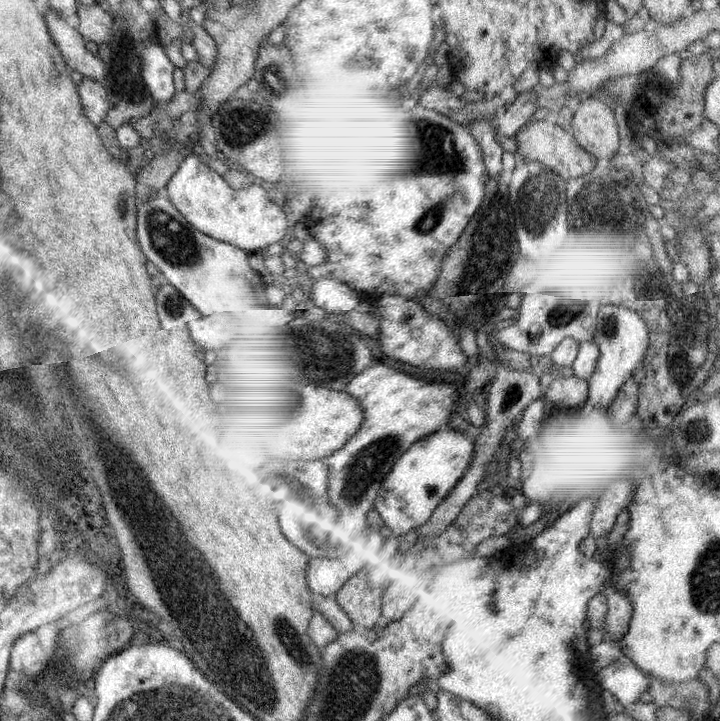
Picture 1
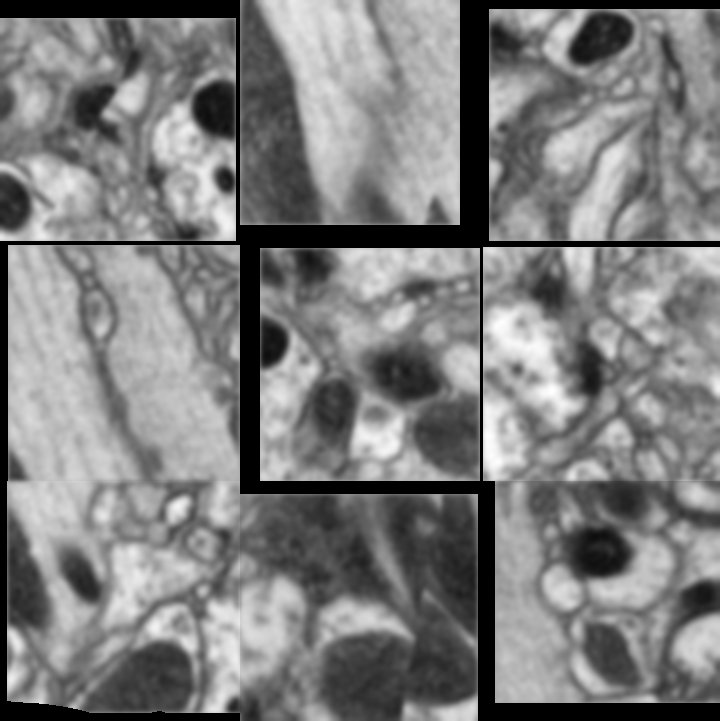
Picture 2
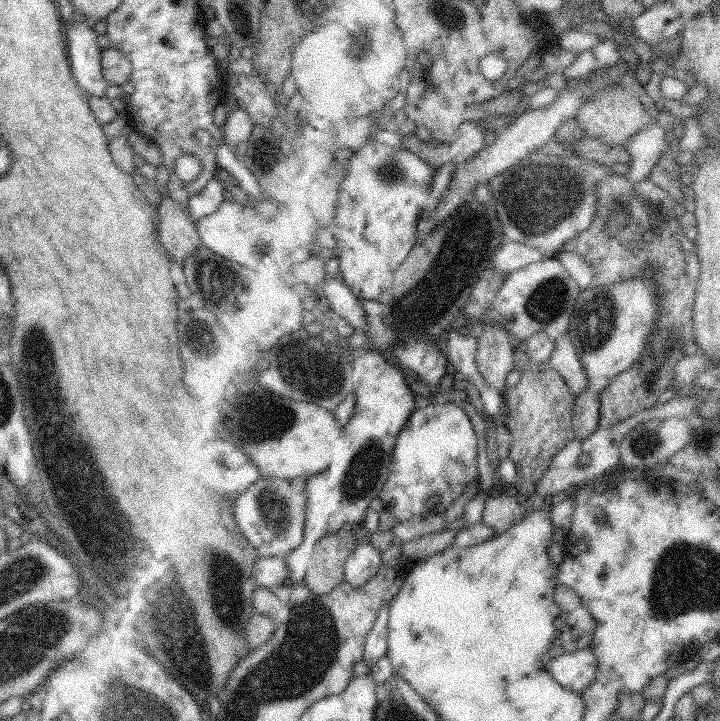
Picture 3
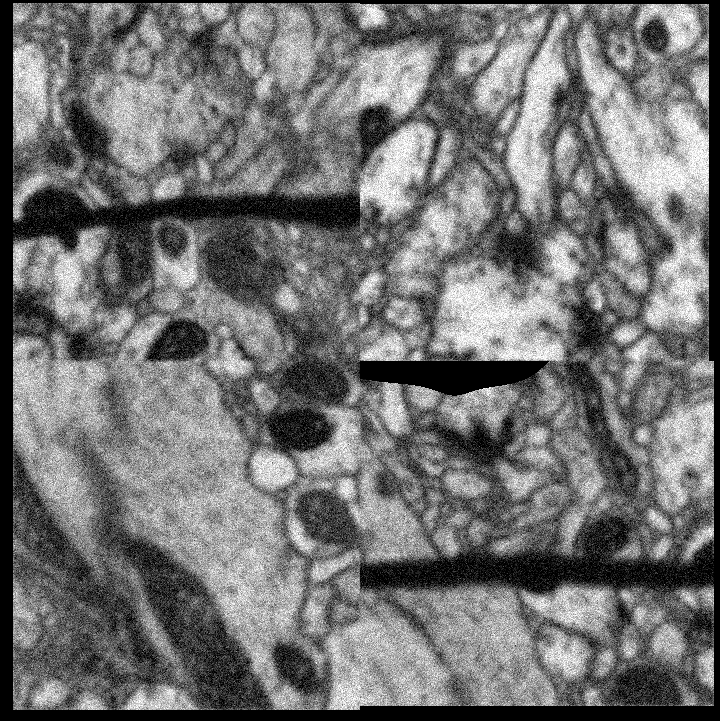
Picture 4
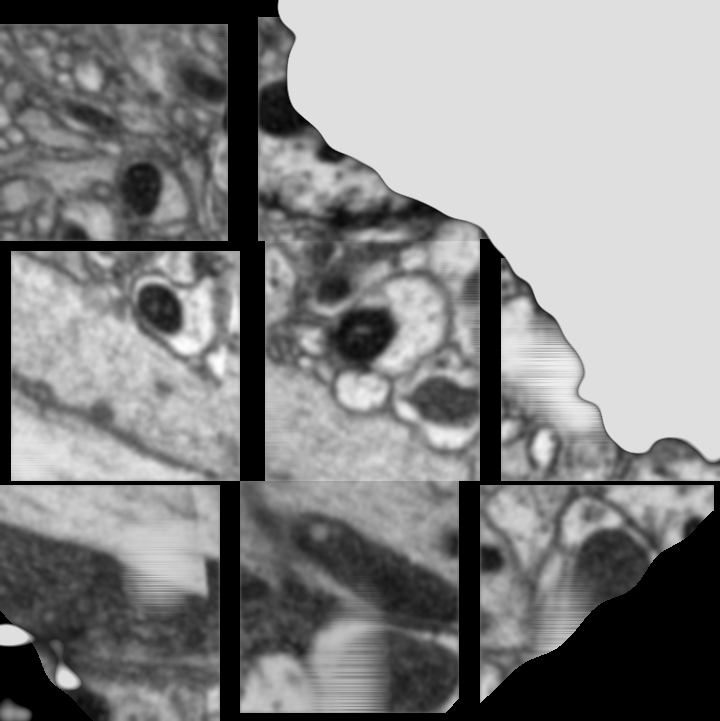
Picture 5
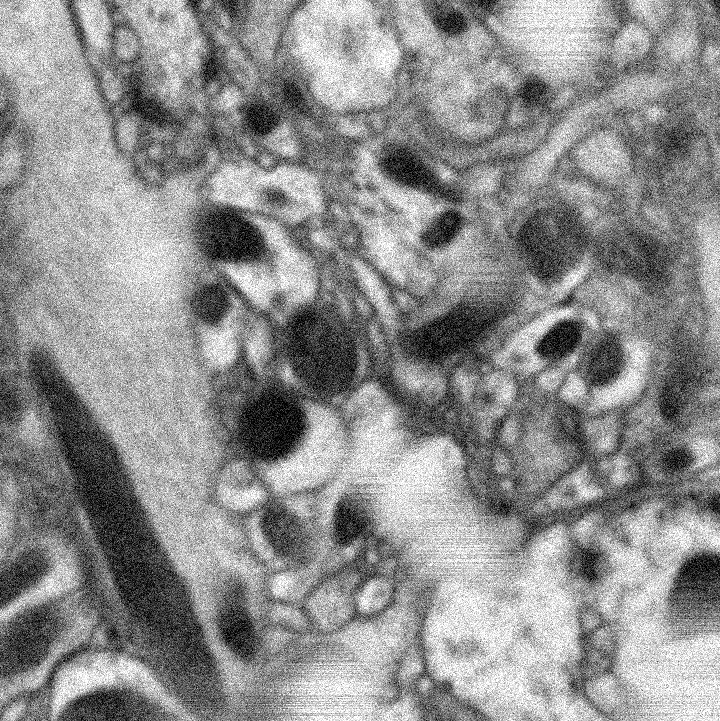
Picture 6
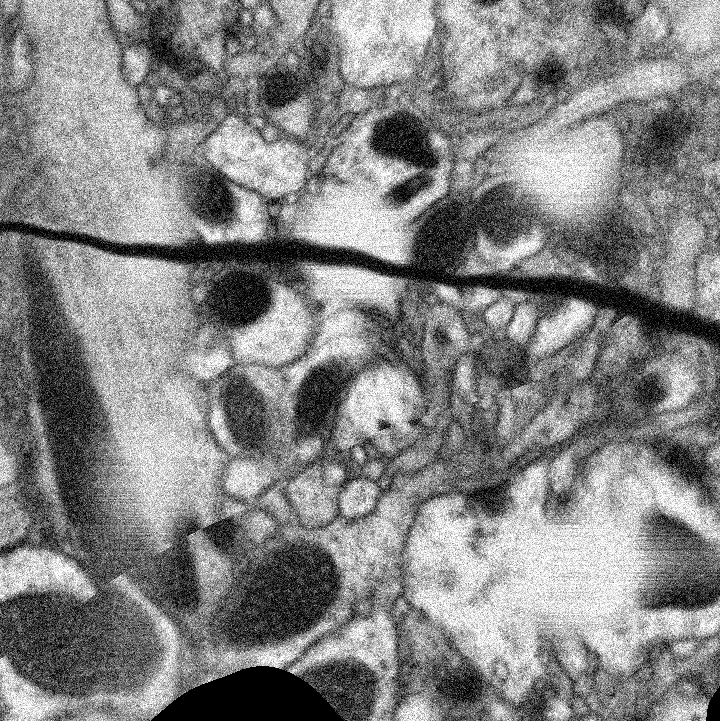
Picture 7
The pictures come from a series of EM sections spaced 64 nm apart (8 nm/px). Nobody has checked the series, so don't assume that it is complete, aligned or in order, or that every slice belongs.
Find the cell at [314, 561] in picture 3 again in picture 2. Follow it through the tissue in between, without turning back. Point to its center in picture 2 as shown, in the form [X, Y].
[147, 499]

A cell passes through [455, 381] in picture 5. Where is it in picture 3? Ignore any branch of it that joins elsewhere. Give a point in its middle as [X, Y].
[270, 513]

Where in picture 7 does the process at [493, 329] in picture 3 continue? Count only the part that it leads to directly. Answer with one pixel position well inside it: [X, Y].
[444, 337]

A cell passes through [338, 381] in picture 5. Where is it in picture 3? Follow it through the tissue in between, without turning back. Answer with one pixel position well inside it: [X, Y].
[224, 469]

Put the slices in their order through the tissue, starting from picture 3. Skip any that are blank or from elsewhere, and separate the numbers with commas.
3, 6, 7, 1, 4, 2, 5

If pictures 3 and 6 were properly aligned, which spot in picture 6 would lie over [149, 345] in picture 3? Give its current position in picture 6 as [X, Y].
[156, 333]

